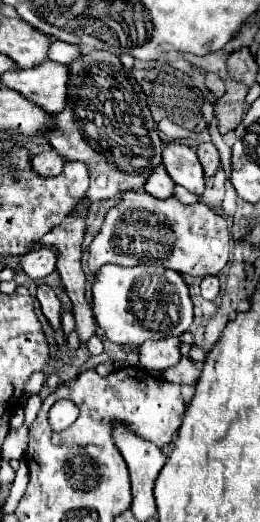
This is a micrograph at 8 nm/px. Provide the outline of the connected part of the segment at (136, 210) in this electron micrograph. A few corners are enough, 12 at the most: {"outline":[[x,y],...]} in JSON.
{"outline":[[126,192],[90,244],[104,264],[186,276],[230,260],[222,212]]}

